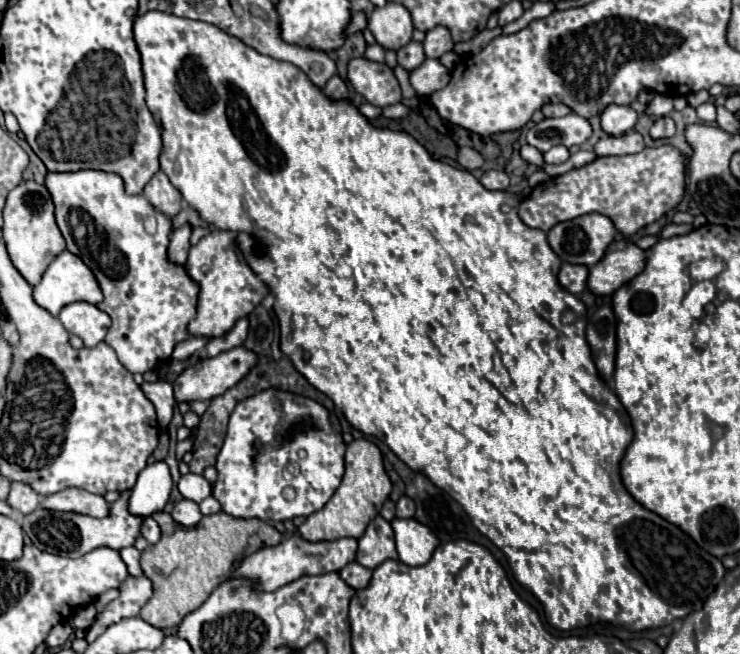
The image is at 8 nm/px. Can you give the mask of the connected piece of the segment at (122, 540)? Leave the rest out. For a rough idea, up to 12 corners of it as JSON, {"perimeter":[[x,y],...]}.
{"perimeter":[[130,490],[104,518],[38,508],[22,518],[34,546],[80,558],[136,542],[144,516]]}

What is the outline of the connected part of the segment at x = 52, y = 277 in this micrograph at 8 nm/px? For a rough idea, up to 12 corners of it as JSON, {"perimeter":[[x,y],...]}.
{"perimeter":[[68,250],[46,268],[34,300],[52,316],[72,302],[98,304],[102,290]]}

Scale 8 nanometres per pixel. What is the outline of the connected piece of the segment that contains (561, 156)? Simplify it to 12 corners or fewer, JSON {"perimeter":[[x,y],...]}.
{"perimeter":[[554,146],[544,154],[546,164],[568,160],[568,148]]}

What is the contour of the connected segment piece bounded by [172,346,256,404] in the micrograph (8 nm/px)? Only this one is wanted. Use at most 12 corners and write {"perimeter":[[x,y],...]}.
{"perimeter":[[244,346],[198,360],[174,380],[176,404],[238,384],[256,354]]}

